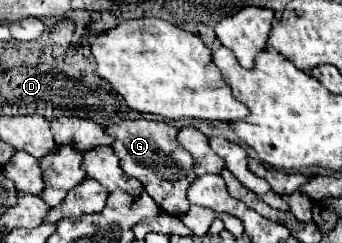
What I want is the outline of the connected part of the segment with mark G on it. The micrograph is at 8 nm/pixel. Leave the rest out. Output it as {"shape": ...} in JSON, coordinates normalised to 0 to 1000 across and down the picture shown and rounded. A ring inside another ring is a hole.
{"shape":[[[363,494],[345,519],[327,519],[316,551],[333,568],[327,617],[351,650],[351,683],[374,724],[415,749],[439,815],[491,881],[538,889],[556,856],[544,782],[573,733],[561,708],[561,642],[550,617],[515,593],[520,527],[485,502],[439,502],[439,494]]]}

